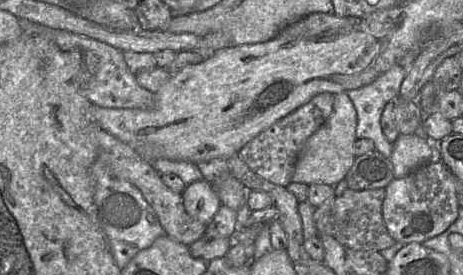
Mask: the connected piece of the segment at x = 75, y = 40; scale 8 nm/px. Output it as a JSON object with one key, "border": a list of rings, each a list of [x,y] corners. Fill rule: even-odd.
{"border":[[[54,30],[54,41],[61,50],[77,49],[80,52],[90,51],[97,55],[98,69],[85,90],[85,96],[91,103],[116,109],[150,109],[154,106],[155,94],[138,84],[135,74],[131,73],[124,60],[123,51],[88,36],[65,30]]]}

